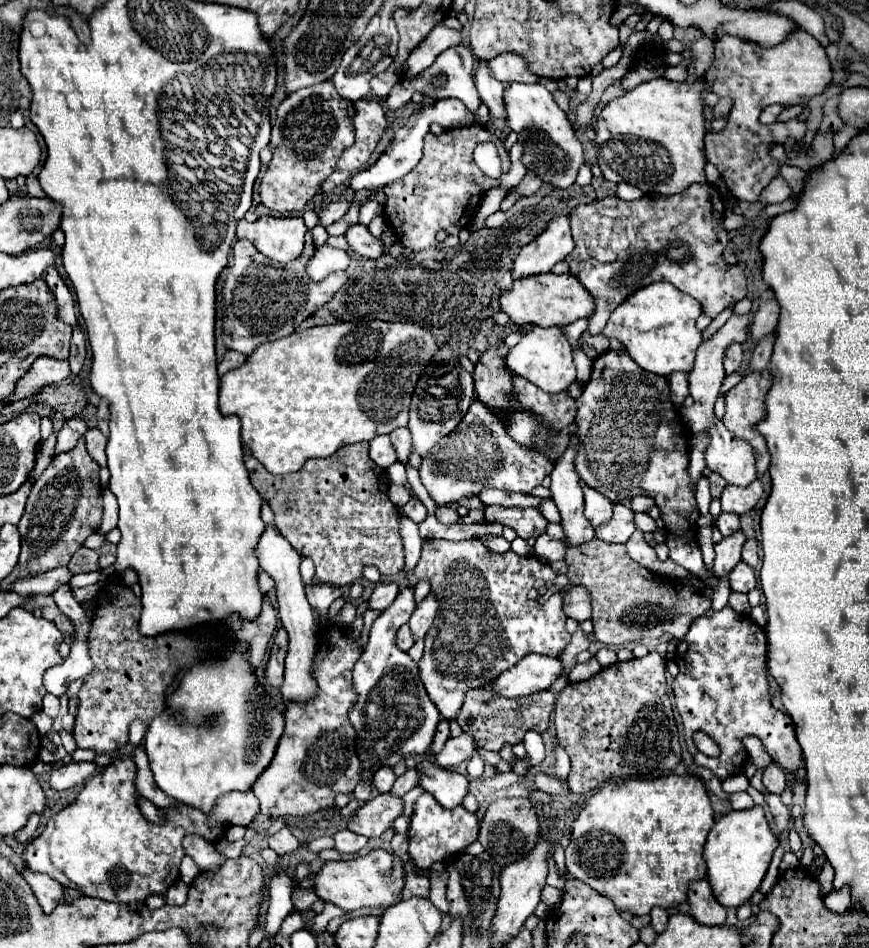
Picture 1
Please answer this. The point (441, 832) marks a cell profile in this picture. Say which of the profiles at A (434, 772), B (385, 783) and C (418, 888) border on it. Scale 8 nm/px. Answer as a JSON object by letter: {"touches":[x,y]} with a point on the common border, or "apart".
{"A":{"touches":[439,802]},"B":"apart","C":{"touches":[416,864]}}

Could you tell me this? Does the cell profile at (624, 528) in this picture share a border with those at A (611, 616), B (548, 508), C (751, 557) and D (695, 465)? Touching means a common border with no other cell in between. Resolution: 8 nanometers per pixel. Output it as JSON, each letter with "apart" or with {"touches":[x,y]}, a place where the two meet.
{"A":{"touches":[609,542]},"B":"apart","C":"apart","D":"apart"}

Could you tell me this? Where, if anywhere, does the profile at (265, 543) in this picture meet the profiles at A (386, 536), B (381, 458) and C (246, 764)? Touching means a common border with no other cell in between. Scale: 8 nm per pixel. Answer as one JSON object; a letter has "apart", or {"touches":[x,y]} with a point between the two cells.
{"A":{"touches":[287,540]},"B":"apart","C":{"touches":[280,698]}}

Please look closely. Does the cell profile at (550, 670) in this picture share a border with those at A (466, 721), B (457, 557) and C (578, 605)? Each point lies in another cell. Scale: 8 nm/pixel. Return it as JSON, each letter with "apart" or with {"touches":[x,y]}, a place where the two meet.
{"A":{"touches":[515,697]},"B":{"touches":[520,660]},"C":"apart"}

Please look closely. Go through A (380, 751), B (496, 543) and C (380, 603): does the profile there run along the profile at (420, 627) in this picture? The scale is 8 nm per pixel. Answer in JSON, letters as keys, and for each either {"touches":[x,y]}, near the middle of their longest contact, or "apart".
{"A":{"touches":[411,614]},"B":"apart","C":"apart"}

